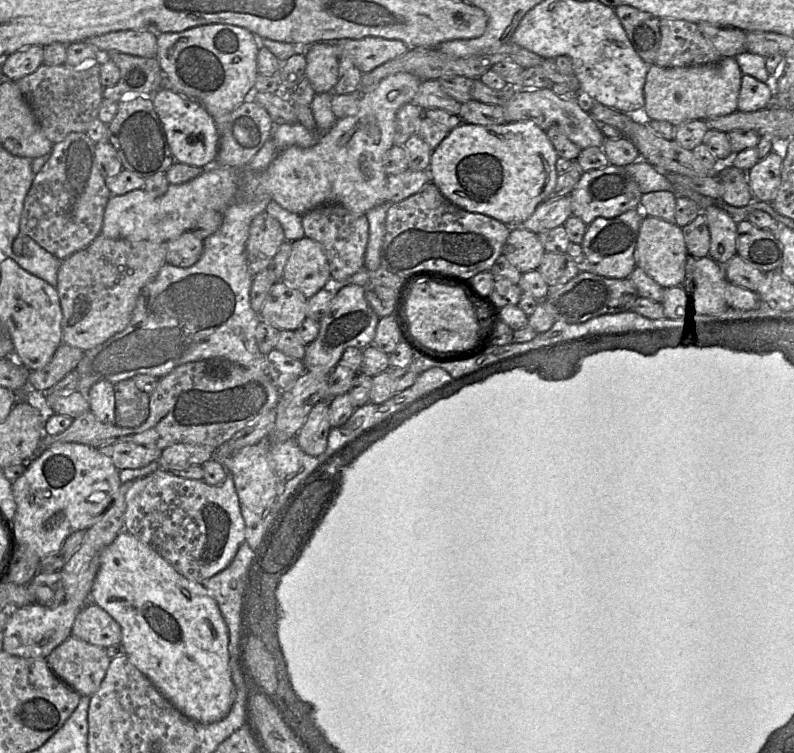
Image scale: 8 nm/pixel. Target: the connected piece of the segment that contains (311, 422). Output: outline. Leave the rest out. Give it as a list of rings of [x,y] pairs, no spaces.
[[[320,401],[310,410],[304,425],[295,436],[298,446],[310,456],[322,454],[331,430],[329,401]]]

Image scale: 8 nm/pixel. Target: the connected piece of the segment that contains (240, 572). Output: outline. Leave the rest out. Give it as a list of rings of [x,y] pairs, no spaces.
[[[247,542],[239,547],[231,563],[218,574],[201,582],[217,602],[228,628],[229,656],[231,660],[231,641],[237,641],[237,662],[239,662],[239,630],[242,593],[248,568],[254,551]]]

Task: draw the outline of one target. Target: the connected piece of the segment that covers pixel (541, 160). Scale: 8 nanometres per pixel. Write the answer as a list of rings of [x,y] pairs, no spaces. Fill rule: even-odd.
[[[530,120],[500,125],[462,122],[432,151],[428,173],[430,181],[458,207],[521,227],[553,191],[557,159],[546,131]]]

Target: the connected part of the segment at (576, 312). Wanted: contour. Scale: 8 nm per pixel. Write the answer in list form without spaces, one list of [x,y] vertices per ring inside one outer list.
[[[581,270],[567,283],[558,287],[550,287],[544,300],[554,311],[555,321],[581,323],[590,318],[608,313],[630,310],[640,297],[636,287],[629,278],[607,278]]]

